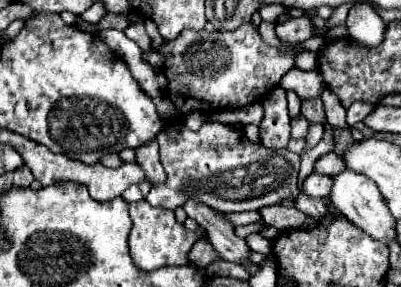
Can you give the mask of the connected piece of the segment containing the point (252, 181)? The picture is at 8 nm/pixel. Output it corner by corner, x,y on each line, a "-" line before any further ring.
205,120
199,132
191,132
185,124
173,124
157,134
157,142
167,180
151,186
145,196
151,206
177,210
193,196
219,212
245,212
281,204
283,200
295,200
299,194
297,174
301,156
285,148
269,150
253,144
239,126

